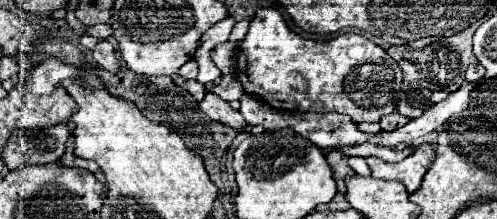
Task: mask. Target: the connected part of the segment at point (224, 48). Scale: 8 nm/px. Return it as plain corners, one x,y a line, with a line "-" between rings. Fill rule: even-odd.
226,41
226,43
220,43
212,49
212,61
214,65
226,75
232,71
232,65
236,61
236,45

